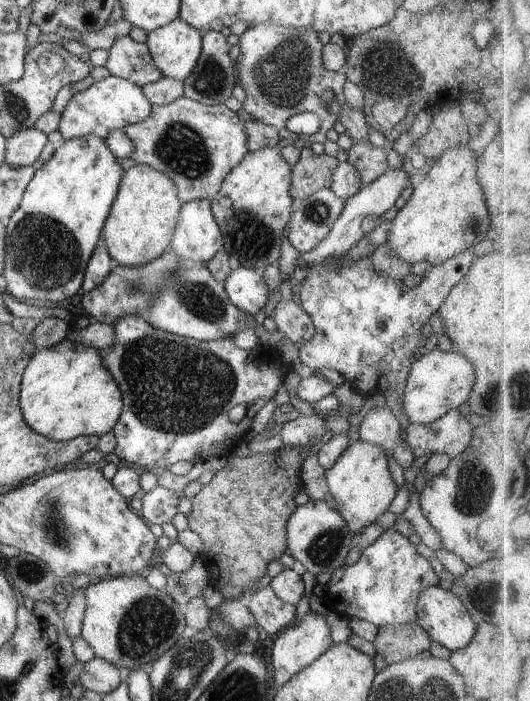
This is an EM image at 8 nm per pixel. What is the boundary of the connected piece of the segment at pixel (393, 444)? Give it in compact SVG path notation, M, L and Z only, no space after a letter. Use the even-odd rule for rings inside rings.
M388 408L369 410L361 423L359 438L378 445L402 468L413 466L415 456L410 447L400 438L400 423Z

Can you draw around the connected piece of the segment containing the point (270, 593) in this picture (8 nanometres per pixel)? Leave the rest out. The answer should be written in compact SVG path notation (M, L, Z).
M270 585L248 595L245 602L257 620L258 628L270 634L284 630L296 618L296 607L278 598Z

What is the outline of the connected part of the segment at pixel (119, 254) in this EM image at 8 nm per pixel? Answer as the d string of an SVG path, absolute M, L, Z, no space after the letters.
M143 164L132 166L123 172L119 193L111 206L101 232L102 243L118 265L139 267L148 264L151 260L162 256L166 248L171 246L172 235L182 205L183 202L179 199L176 185L163 172L158 172L155 168Z

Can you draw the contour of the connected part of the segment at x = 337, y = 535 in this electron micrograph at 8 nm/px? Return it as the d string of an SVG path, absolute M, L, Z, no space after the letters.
M312 500L297 505L287 522L287 552L301 562L308 572L318 578L330 576L337 568L345 565L348 552L355 544L354 534L342 515L326 501Z

